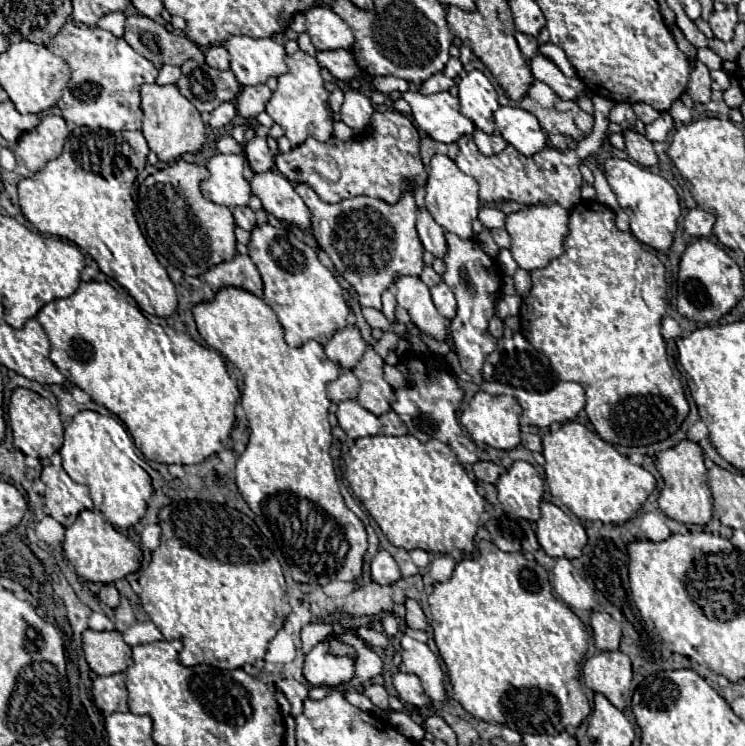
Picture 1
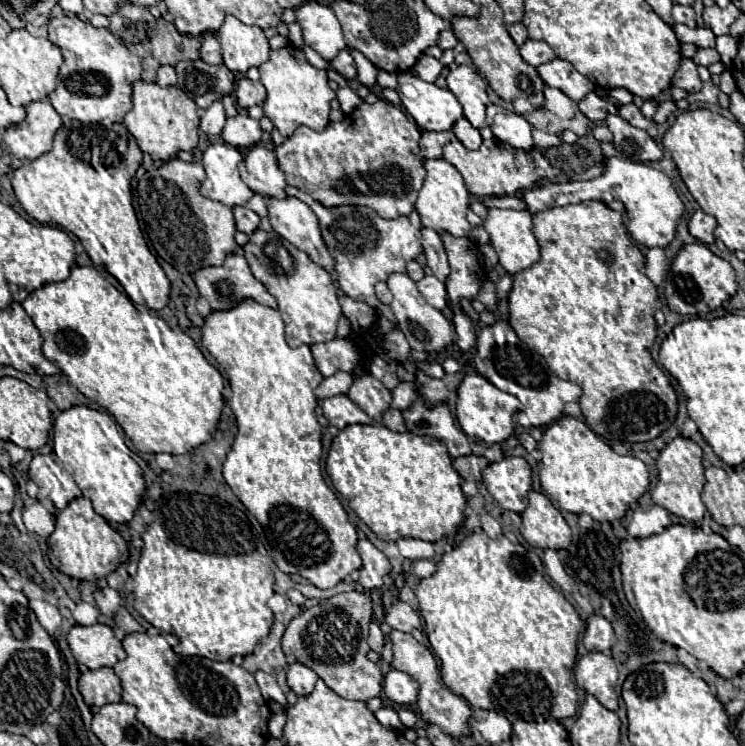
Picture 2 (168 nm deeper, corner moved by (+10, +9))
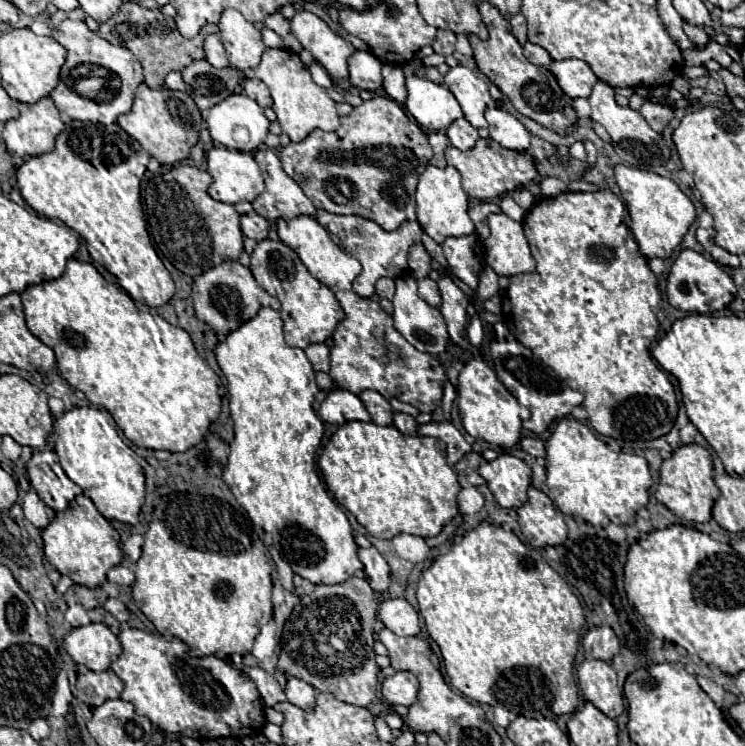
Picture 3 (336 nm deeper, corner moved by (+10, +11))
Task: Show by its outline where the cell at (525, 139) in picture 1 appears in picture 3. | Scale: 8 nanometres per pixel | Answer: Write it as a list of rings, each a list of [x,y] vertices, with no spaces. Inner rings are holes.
[[[489,107],[485,111],[485,117],[489,121],[489,137],[497,141],[501,147],[513,149],[513,151],[529,149],[531,135],[519,119],[515,119],[513,115],[497,107]]]

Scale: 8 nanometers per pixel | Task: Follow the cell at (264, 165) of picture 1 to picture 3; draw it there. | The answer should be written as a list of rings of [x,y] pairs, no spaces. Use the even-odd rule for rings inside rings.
[[[259,149],[253,155],[265,179],[265,191],[251,203],[253,211],[267,221],[299,215],[309,215],[317,219],[317,209],[305,197],[301,187],[291,177],[287,177],[277,153],[273,149]]]

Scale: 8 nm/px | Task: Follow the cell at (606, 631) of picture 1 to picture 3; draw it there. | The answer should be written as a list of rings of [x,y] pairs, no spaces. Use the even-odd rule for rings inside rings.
[[[611,627],[589,629],[583,637],[583,649],[593,659],[611,661],[619,653],[619,639]]]

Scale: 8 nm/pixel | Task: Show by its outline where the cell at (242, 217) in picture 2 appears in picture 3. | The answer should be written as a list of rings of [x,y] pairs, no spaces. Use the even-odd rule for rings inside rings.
[[[249,213],[249,215],[241,217],[241,231],[249,239],[255,239],[255,241],[267,239],[269,237],[269,227],[271,227],[271,223],[257,213]]]

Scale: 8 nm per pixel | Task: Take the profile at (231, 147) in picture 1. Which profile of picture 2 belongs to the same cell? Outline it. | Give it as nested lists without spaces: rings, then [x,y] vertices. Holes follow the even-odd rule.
[[[241,113],[237,117],[227,119],[221,137],[225,143],[237,147],[237,149],[245,149],[245,147],[253,147],[255,143],[259,143],[261,139],[261,125],[259,121],[251,119],[247,113]]]

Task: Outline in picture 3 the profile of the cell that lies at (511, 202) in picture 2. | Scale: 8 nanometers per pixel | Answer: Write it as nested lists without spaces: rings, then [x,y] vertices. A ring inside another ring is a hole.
[[[517,189],[517,191],[513,191],[511,197],[513,197],[515,203],[519,203],[523,209],[529,209],[529,207],[533,205],[533,201],[535,201],[535,197],[533,197],[527,189]]]

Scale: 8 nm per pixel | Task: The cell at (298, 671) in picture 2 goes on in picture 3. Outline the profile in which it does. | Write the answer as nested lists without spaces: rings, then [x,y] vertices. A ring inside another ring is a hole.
[[[289,677],[287,679],[287,687],[285,687],[285,695],[287,695],[289,703],[293,703],[293,705],[305,709],[305,711],[309,711],[315,705],[317,691],[309,683],[305,683],[305,681],[297,679],[297,677]]]

